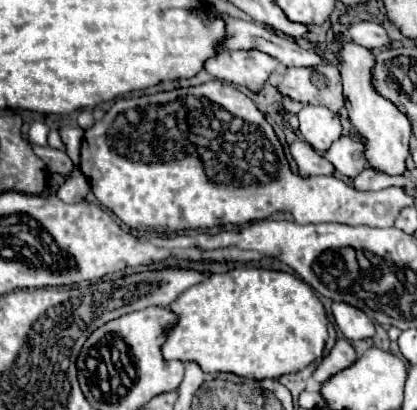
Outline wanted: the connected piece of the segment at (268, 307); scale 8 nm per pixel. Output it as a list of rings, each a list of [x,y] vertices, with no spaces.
[[[237,266],[225,274],[213,274],[201,284],[191,286],[171,310],[179,316],[175,328],[169,330],[163,344],[165,360],[197,362],[203,372],[231,372],[249,380],[281,378],[283,374],[299,372],[313,360],[323,356],[327,342],[327,314],[313,288],[295,274],[265,268]]]

